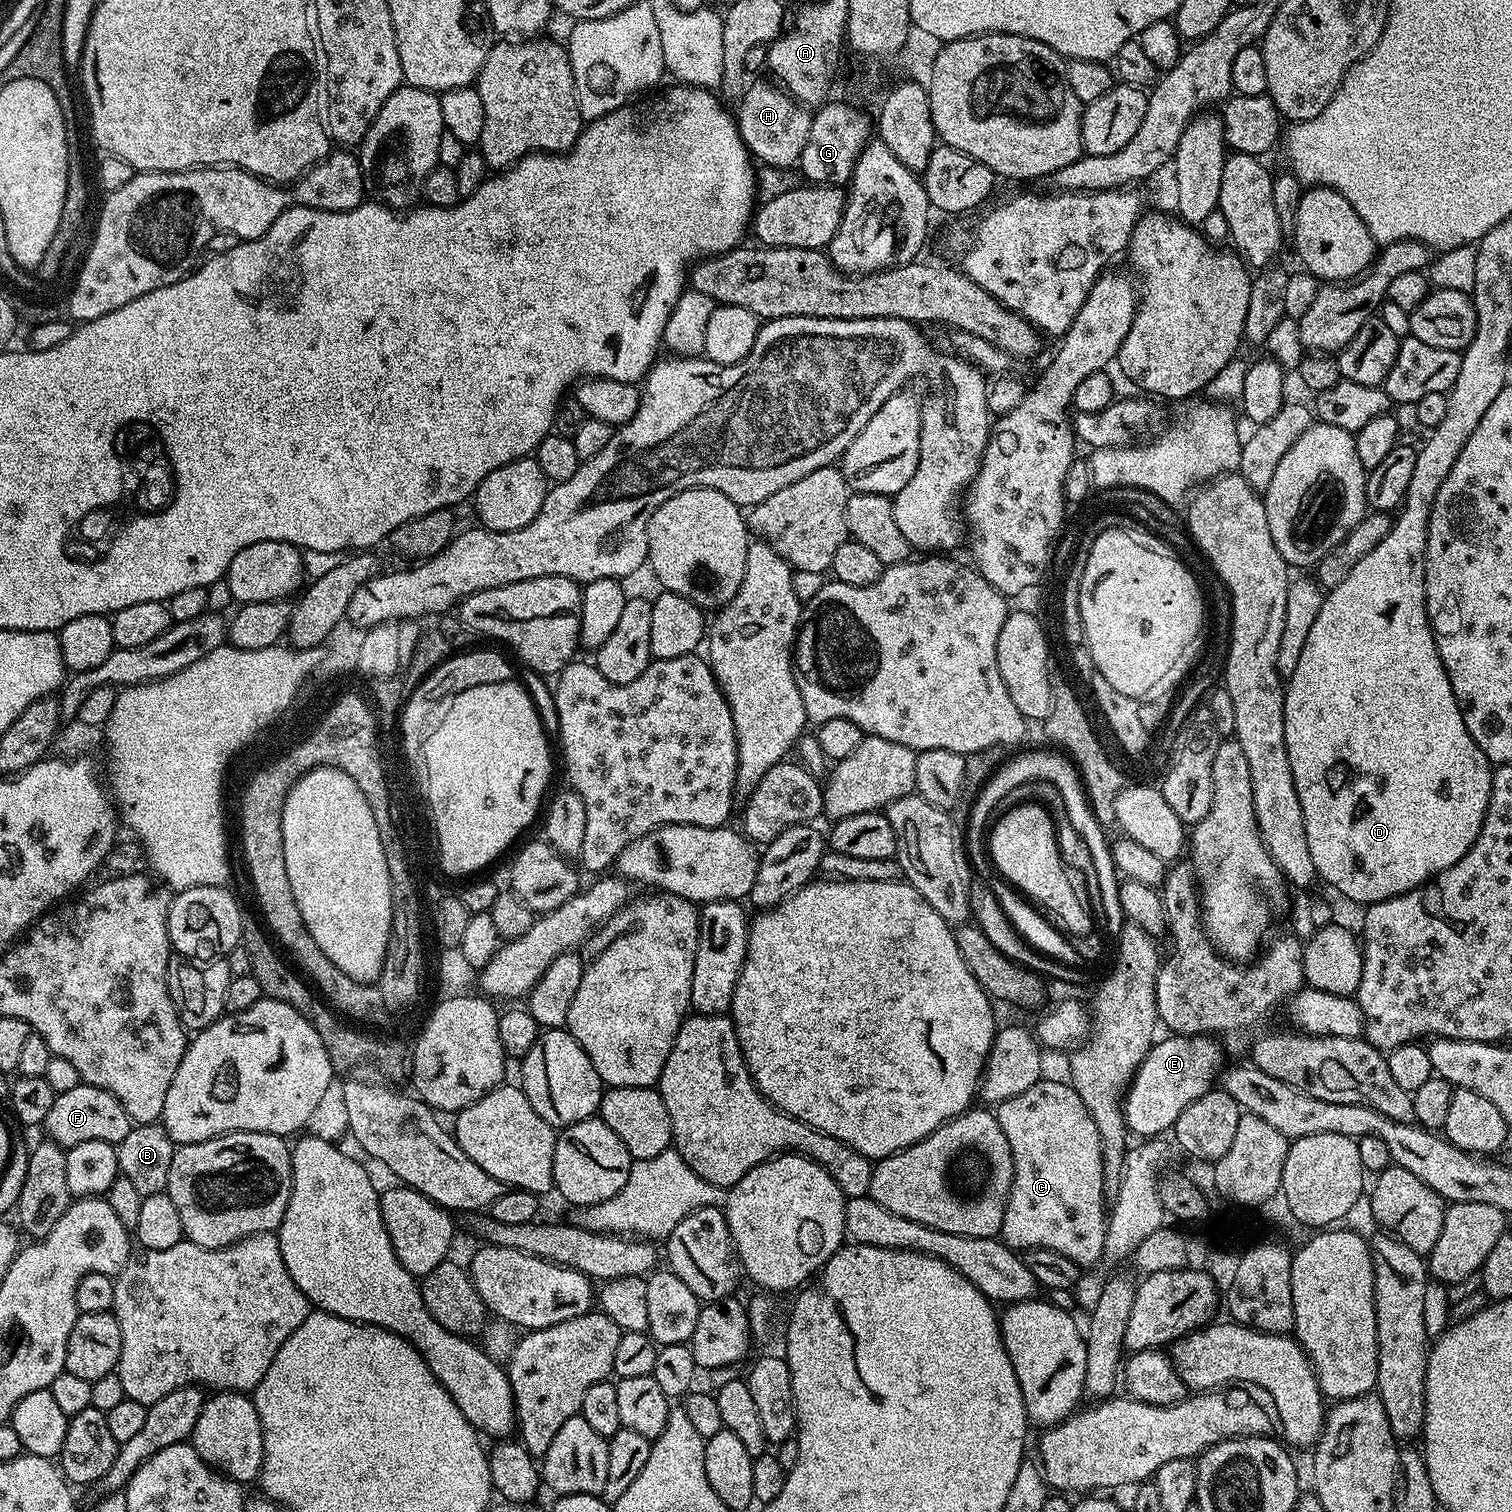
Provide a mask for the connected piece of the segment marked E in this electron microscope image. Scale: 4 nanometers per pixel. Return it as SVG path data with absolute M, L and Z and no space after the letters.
M1168 1034L1165 1037L1165 1040L1160 1038L1153 1043L1124 1097L1124 1123L1128 1125L1129 1133L1136 1135L1137 1132L1140 1138L1156 1138L1167 1128L1169 1131L1190 1102L1213 1091L1215 1084L1212 1083L1215 1080L1217 1083L1225 1067L1224 1056L1216 1045L1219 1043L1211 1035Z

